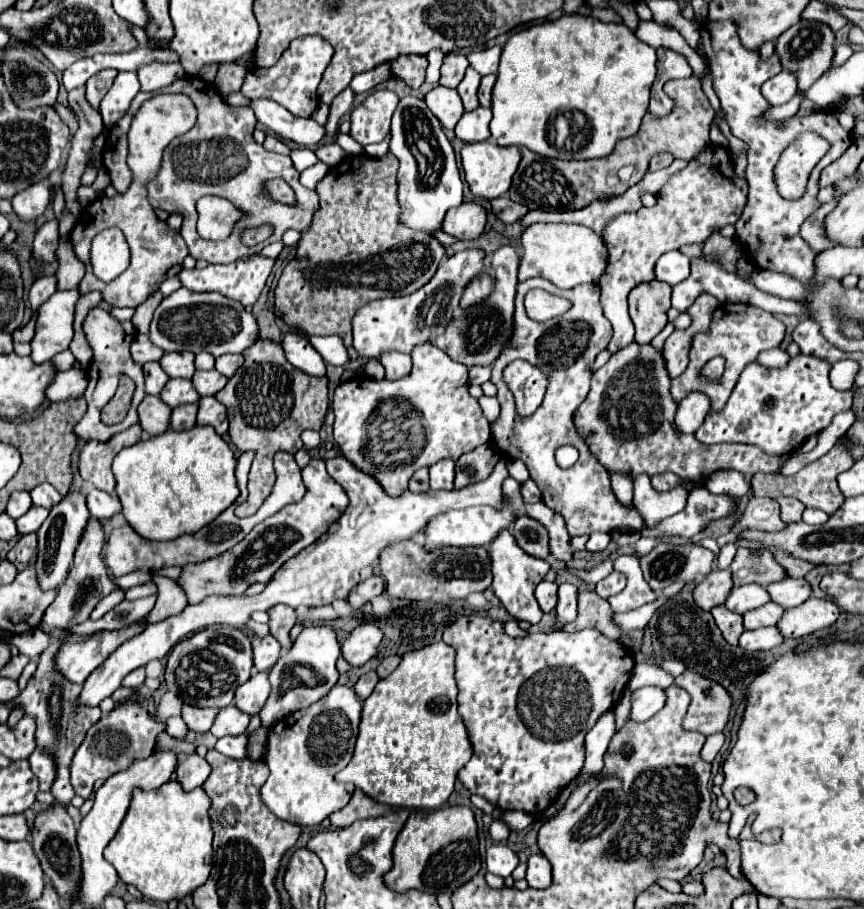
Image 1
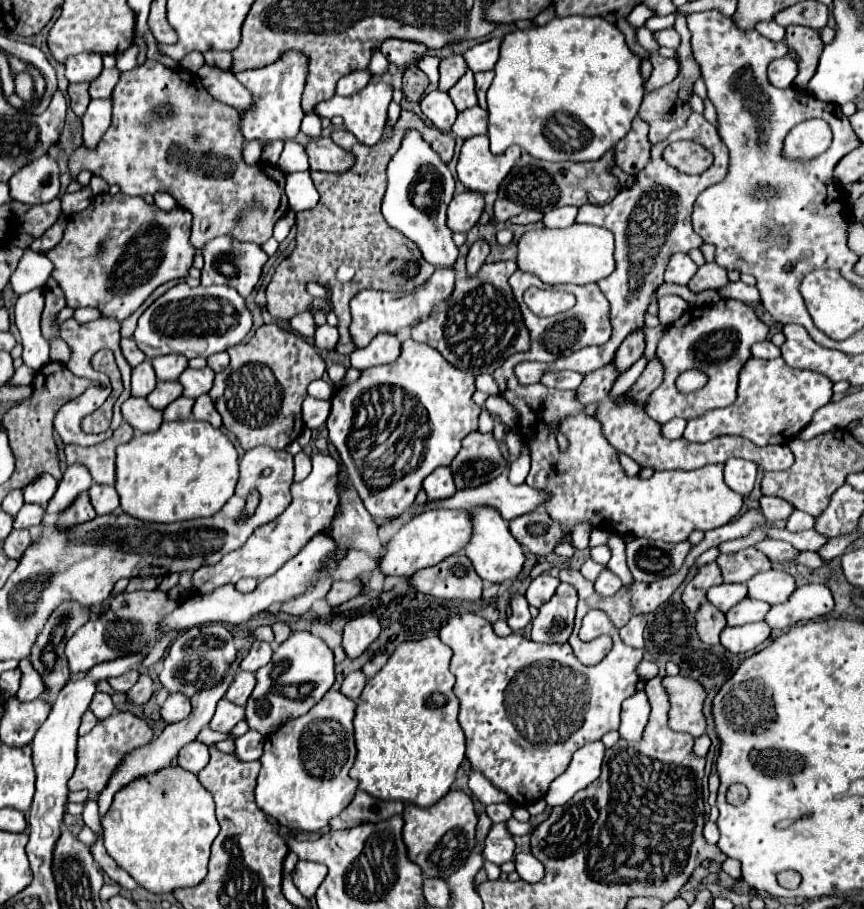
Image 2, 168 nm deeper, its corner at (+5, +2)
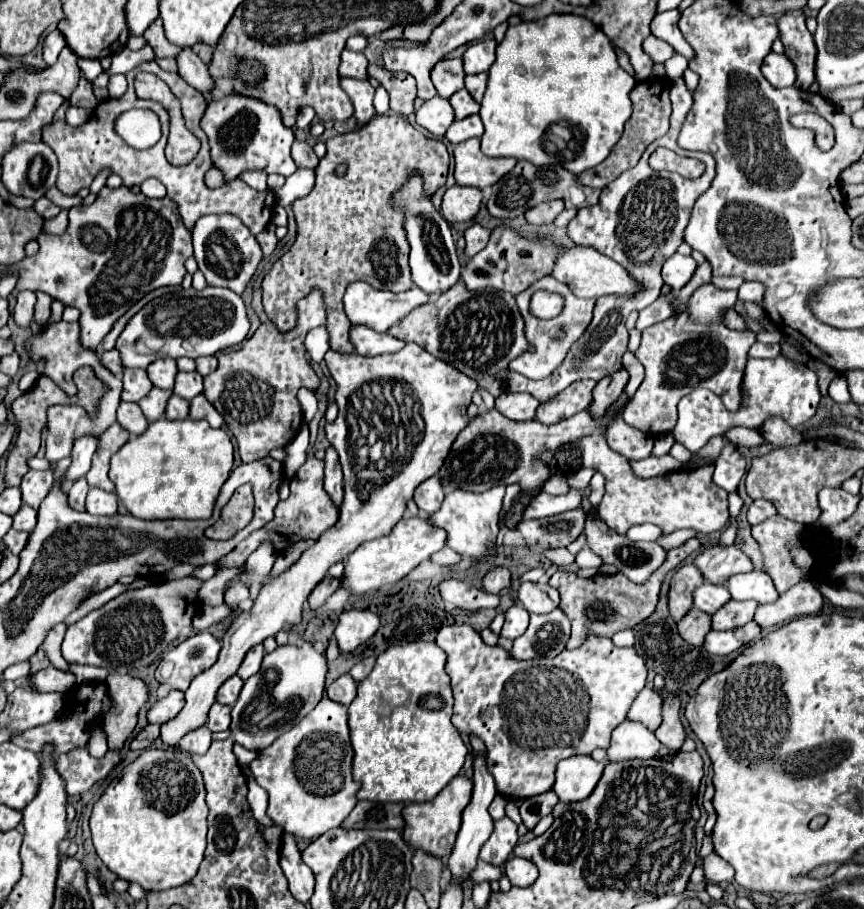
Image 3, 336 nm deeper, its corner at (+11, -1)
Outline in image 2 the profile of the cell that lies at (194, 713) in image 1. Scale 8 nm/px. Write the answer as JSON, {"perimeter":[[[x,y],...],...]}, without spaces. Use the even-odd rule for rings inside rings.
{"perimeter":[[[171,694],[165,704],[161,706],[161,718],[171,724],[171,722],[179,722],[185,720],[191,714],[191,702],[187,696],[181,694]]]}

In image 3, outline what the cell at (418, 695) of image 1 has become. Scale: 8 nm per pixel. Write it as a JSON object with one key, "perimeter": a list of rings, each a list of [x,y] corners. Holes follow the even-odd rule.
{"perimeter":[[[411,641],[391,645],[383,651],[373,671],[357,685],[357,697],[349,705],[351,745],[355,751],[353,779],[361,785],[357,799],[375,803],[421,803],[433,799],[463,767],[467,747],[453,729],[453,695],[445,673],[445,651],[431,641]]]}

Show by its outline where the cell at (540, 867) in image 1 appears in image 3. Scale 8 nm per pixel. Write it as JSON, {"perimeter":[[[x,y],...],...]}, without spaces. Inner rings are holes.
{"perimeter":[[[511,857],[505,863],[505,875],[511,881],[511,885],[515,885],[515,887],[529,887],[537,879],[539,873],[537,873],[537,867],[531,861]]]}

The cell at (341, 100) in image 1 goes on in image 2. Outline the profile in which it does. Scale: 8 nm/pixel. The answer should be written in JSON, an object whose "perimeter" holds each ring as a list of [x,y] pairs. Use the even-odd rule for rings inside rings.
{"perimeter":[[[355,70],[355,72],[343,76],[343,78],[337,82],[335,94],[337,94],[337,96],[353,96],[353,94],[359,92],[369,80],[371,80],[369,70]]]}

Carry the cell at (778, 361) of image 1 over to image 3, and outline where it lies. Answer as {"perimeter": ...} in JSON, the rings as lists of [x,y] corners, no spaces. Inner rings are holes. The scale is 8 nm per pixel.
{"perimeter":[[[753,343],[753,347],[749,349],[749,357],[777,357],[779,345],[763,345],[763,343]]]}

